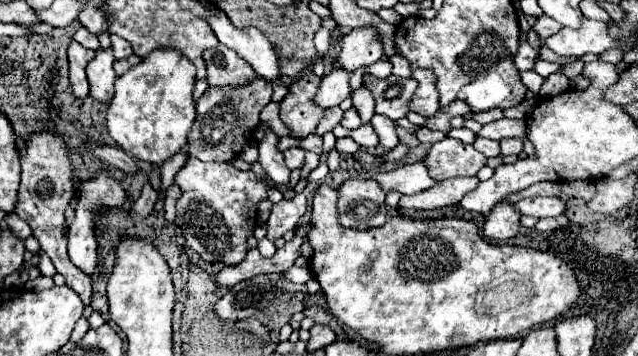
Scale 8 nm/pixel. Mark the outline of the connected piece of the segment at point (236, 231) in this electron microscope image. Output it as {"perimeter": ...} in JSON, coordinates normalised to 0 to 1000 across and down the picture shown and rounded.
{"perimeter":[[[296,441],[290,469],[274,497],[274,514],[287,537],[277,565],[274,626],[306,711],[337,722],[356,750],[375,744],[387,716],[387,671],[400,649],[403,576],[418,559],[422,531],[447,542],[462,525],[470,486],[472,475],[458,478],[450,520],[425,520],[422,497],[406,503],[393,475],[375,480],[359,458],[318,458],[306,441]]]}

